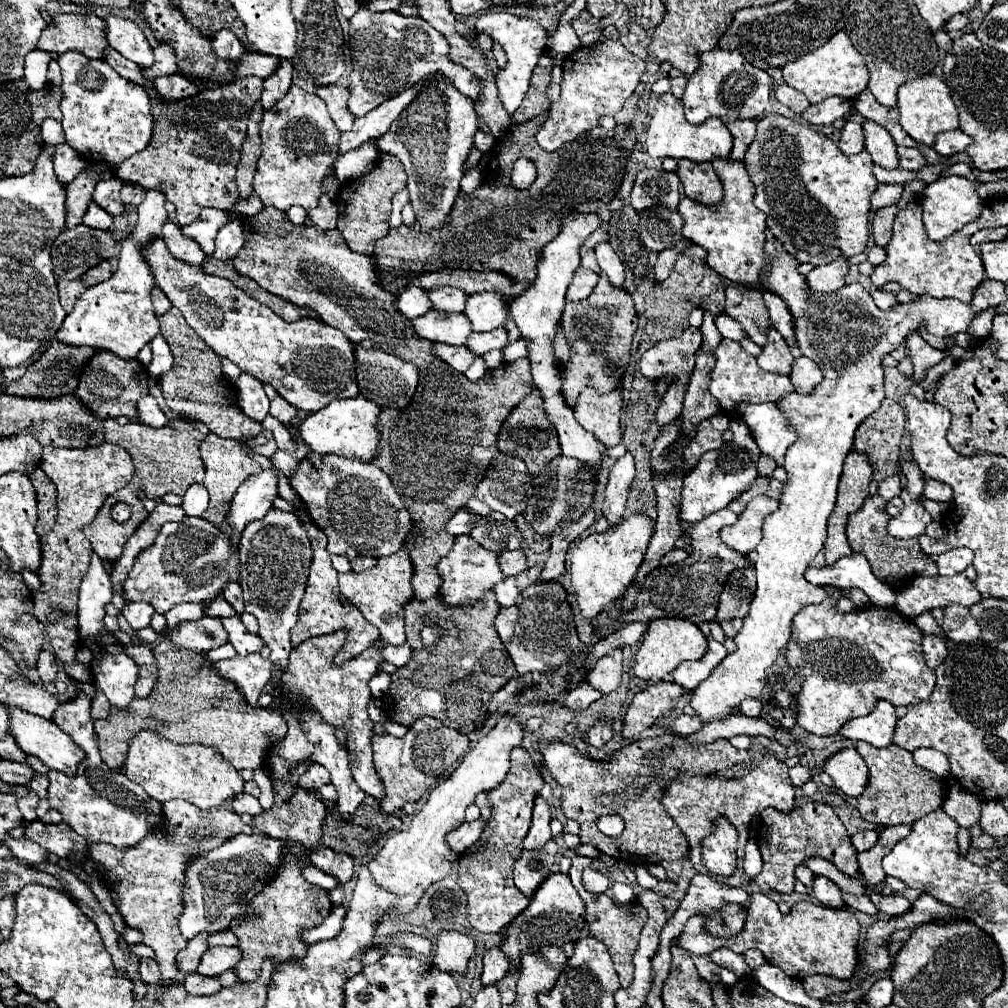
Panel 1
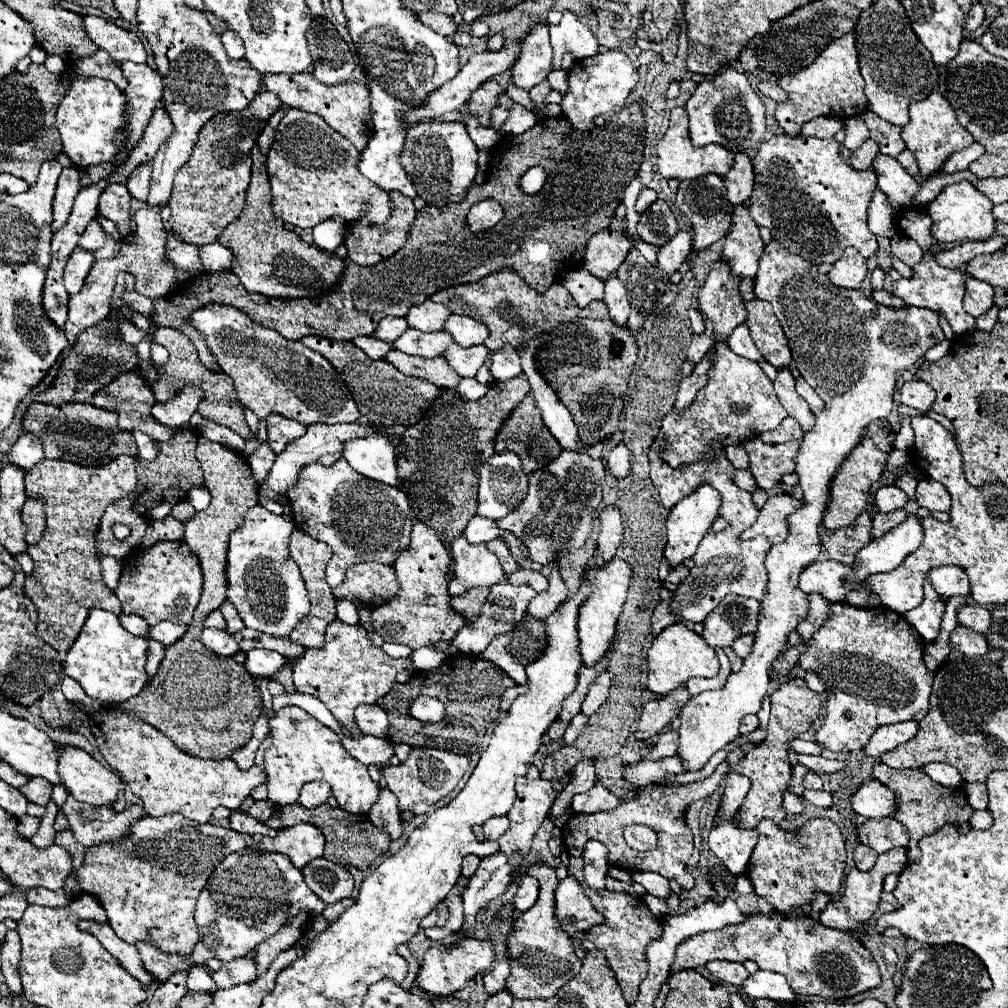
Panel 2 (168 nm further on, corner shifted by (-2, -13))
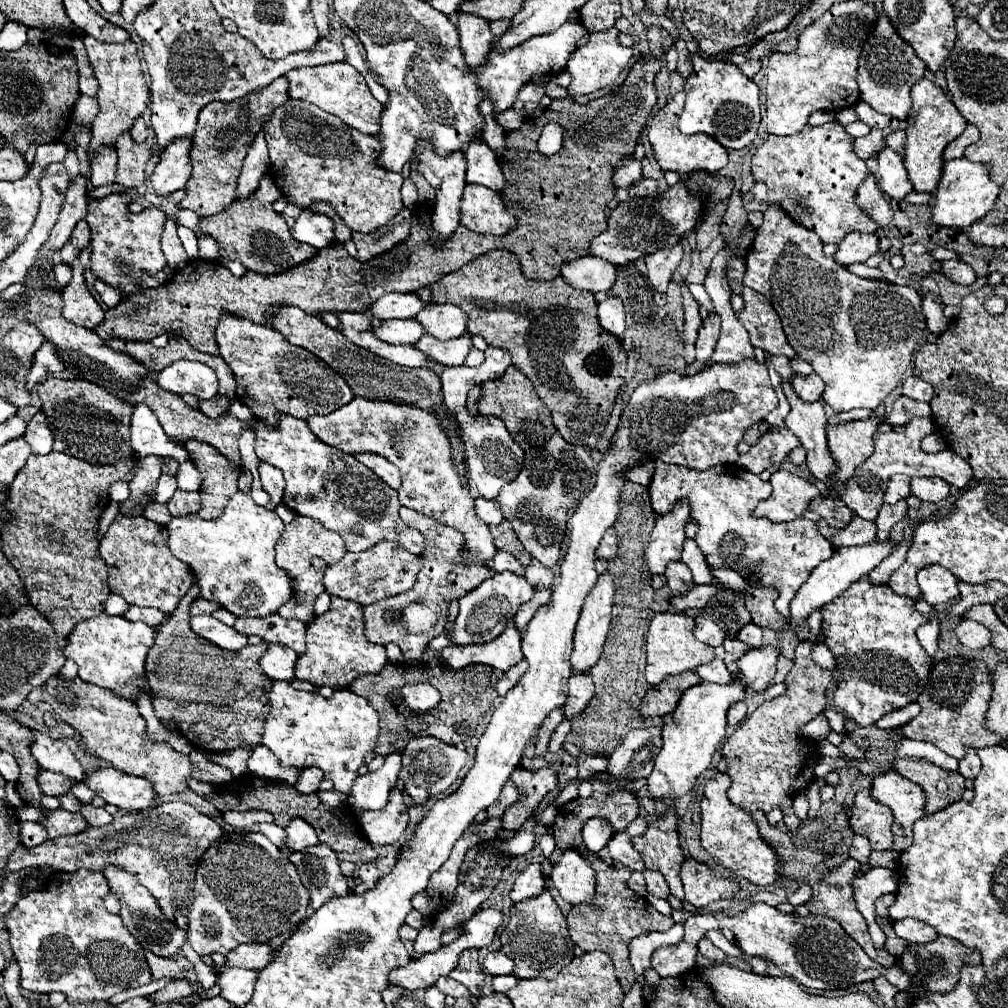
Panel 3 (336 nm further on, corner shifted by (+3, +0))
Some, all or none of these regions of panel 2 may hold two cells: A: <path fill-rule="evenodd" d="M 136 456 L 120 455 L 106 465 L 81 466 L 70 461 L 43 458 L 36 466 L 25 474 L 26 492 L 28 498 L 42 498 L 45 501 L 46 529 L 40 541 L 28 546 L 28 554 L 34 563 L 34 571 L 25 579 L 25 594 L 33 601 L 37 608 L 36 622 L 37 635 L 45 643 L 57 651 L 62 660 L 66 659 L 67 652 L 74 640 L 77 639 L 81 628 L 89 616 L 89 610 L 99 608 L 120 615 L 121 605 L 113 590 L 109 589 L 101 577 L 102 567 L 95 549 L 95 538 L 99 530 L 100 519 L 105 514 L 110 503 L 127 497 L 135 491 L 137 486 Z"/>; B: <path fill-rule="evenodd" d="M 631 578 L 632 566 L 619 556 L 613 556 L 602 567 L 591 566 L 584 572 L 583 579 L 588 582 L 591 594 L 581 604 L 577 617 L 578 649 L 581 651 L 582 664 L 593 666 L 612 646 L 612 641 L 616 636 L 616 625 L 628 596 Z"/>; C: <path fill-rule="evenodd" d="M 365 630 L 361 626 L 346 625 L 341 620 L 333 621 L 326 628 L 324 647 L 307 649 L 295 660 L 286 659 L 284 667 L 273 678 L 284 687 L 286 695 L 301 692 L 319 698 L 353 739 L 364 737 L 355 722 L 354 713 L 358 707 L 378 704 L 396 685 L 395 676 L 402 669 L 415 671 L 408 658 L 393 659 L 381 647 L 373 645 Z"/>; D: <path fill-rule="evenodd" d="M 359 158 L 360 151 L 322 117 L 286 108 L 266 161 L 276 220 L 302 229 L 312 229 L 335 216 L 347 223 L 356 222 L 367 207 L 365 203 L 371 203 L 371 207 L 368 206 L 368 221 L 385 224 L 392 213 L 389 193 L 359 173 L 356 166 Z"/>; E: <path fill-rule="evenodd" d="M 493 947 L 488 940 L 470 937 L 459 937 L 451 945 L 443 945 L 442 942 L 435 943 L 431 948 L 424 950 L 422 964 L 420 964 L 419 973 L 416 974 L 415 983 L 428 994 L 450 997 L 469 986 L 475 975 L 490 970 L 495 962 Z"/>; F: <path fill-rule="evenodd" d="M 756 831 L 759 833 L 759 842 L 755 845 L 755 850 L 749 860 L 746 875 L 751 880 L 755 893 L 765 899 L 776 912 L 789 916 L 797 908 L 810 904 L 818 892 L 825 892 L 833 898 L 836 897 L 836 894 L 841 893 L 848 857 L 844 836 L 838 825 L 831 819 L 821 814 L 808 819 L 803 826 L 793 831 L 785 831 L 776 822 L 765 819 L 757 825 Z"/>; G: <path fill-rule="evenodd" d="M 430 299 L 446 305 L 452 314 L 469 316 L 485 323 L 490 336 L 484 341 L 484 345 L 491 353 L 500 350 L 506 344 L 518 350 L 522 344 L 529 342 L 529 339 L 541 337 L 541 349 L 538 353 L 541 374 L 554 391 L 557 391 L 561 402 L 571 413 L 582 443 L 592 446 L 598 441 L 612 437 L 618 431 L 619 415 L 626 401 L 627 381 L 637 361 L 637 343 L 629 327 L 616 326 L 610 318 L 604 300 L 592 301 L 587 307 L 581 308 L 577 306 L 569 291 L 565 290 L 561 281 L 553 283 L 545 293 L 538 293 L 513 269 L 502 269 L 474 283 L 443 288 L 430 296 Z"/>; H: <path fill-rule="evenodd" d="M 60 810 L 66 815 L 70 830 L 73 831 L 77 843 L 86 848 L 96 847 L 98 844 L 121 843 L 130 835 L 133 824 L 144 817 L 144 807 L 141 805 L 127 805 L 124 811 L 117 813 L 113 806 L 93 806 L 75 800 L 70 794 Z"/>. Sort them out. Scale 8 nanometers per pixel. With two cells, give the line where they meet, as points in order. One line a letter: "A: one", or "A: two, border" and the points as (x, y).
A: one
B: one
C: two, border (294, 660), (292, 662), (291, 678), (293, 686), (297, 691)
D: one
E: one
F: one
G: one
H: one

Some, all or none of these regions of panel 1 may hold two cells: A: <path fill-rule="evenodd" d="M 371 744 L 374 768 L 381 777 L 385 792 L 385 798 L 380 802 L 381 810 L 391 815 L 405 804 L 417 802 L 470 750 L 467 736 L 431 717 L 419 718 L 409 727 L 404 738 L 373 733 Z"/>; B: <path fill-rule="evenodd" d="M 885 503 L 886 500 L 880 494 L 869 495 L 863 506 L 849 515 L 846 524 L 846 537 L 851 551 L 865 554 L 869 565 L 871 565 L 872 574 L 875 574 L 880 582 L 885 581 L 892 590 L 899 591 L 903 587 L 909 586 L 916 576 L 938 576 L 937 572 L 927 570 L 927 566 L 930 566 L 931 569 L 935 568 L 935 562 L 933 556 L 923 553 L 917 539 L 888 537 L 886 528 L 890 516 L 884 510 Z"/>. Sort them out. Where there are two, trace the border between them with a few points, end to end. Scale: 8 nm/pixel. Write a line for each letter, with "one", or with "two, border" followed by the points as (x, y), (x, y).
A: one
B: one

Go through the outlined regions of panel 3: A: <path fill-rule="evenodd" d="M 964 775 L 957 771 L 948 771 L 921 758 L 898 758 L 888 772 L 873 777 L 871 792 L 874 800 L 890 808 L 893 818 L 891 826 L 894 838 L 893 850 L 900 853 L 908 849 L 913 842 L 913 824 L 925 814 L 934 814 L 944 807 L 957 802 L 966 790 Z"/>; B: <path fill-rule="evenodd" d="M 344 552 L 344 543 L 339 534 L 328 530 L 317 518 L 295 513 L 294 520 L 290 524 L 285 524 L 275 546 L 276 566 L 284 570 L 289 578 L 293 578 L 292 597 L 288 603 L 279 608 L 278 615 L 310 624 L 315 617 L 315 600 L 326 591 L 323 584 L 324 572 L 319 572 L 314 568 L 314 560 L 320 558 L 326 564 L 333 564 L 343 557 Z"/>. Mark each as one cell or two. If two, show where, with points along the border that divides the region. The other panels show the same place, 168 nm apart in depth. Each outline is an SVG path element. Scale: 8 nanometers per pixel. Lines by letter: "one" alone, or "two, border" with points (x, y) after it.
A: two, border (890, 768), (908, 777), (923, 789), (925, 794), (925, 813)
B: one

